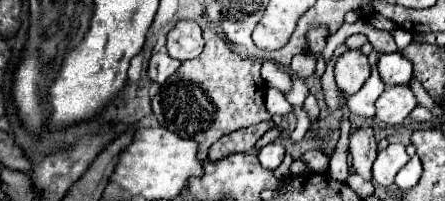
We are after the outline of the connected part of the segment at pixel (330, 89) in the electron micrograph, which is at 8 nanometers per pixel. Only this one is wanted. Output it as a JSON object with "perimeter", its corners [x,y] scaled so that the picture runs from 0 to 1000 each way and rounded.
{"perimeter":[[[764,224],[764,234],[751,254],[751,274],[746,274],[746,294],[733,313],[733,353],[728,353],[728,373],[724,373],[724,443],[728,443],[728,483],[733,483],[733,522],[737,542],[742,542],[742,562],[764,532],[764,473],[760,473],[760,433],[755,433],[755,413],[751,413],[751,313],[755,313],[760,274],[778,264],[778,244],[782,244],[778,224]]]}

